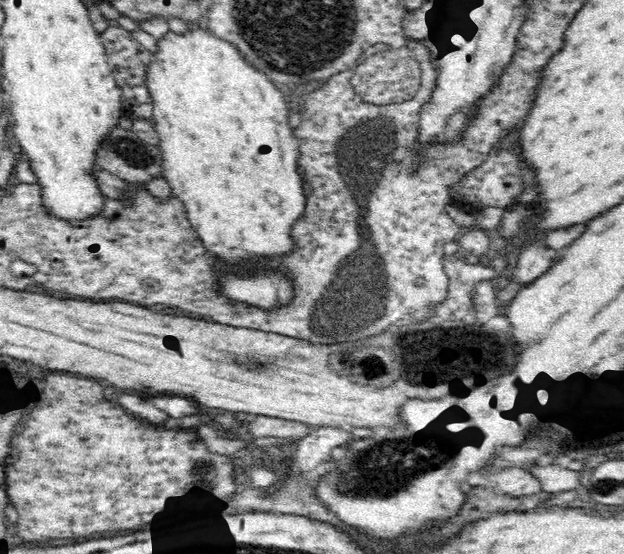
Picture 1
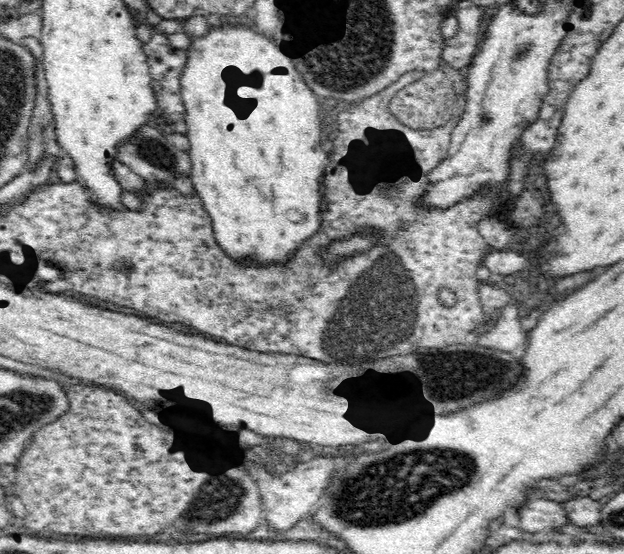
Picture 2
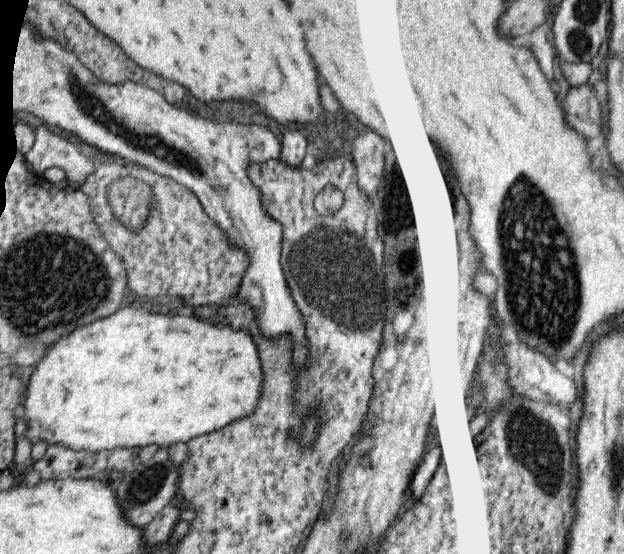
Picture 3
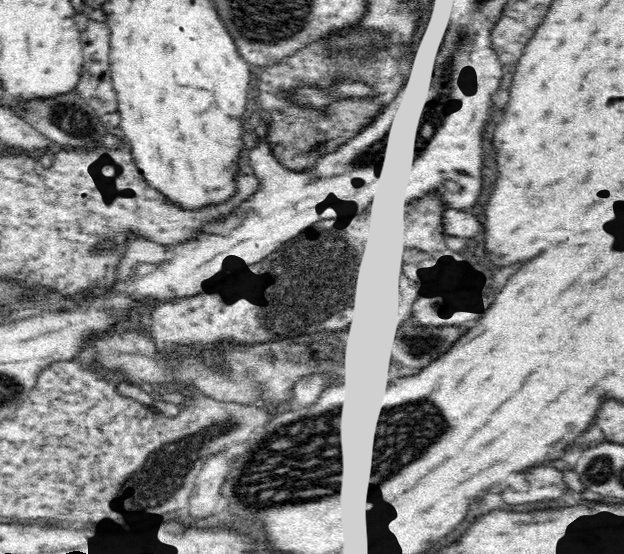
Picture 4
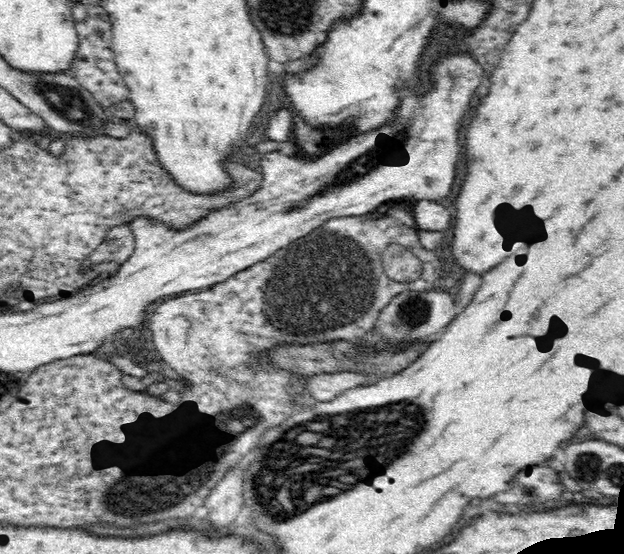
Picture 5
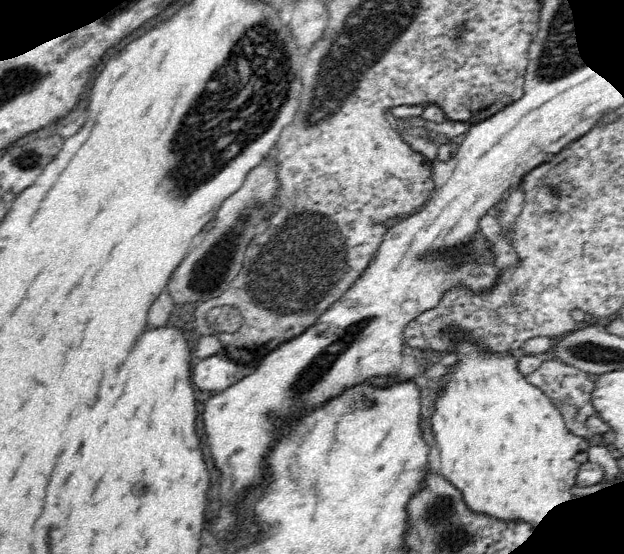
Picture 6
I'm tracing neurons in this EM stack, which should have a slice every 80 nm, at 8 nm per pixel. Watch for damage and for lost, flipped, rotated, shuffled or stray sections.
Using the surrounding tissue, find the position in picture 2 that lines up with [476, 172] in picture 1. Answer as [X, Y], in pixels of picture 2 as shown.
[515, 203]

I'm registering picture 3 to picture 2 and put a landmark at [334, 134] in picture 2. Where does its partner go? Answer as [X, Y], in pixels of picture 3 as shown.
[165, 290]

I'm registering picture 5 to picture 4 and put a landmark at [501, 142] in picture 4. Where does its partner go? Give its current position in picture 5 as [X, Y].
[484, 141]

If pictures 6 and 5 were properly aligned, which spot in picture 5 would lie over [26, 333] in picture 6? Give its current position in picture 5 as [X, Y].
[582, 314]

